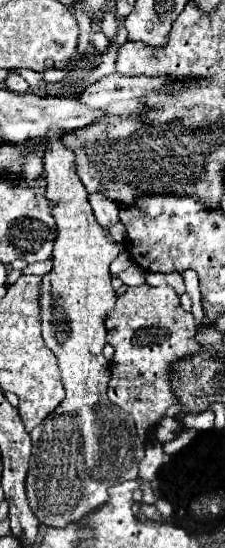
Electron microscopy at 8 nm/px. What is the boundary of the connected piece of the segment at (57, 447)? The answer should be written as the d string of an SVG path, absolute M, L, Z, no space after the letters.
M63 133L47 135L47 155L43 159L47 173L47 193L45 197L51 201L51 215L57 223L57 239L53 247L53 269L43 275L41 291L39 291L39 317L45 345L57 355L61 379L65 387L65 399L59 407L47 415L47 419L31 431L33 439L33 455L27 473L27 499L39 523L51 527L65 527L71 521L79 521L85 513L107 501L107 489L115 483L123 483L137 477L137 465L143 459L143 443L135 435L135 423L131 417L119 417L121 411L107 399L107 381L109 381L109 363L103 357L105 341L105 317L107 311L115 307L115 291L111 287L109 263L125 251L123 243L113 243L107 233L95 223L89 195L79 181L73 161L75 155L67 147L59 143Z

